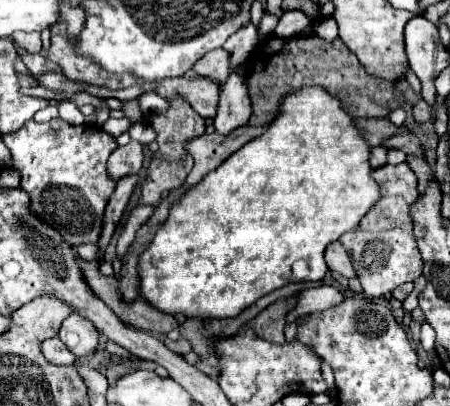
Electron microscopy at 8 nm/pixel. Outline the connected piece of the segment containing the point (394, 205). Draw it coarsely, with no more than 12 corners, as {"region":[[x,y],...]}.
{"region":[[407,163],[373,171],[377,207],[339,241],[365,295],[417,279],[423,261]]}

